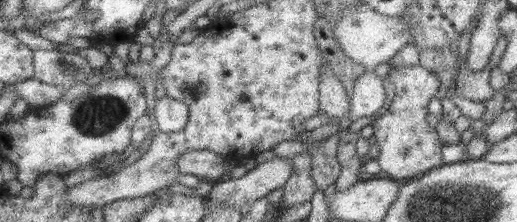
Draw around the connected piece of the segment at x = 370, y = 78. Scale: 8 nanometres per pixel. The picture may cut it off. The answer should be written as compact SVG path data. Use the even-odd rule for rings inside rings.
M365 70L353 82L353 93L349 99L349 116L353 121L361 116L369 117L384 104L384 81L373 70Z

